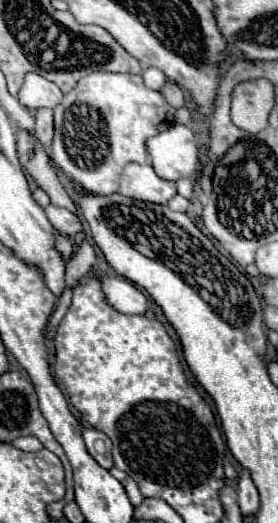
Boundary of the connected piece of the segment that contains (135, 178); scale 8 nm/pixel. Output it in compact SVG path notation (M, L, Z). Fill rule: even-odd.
M128 163L124 167L118 193L146 203L166 205L176 195L176 183L158 179L158 175L154 175L154 169L148 163Z

